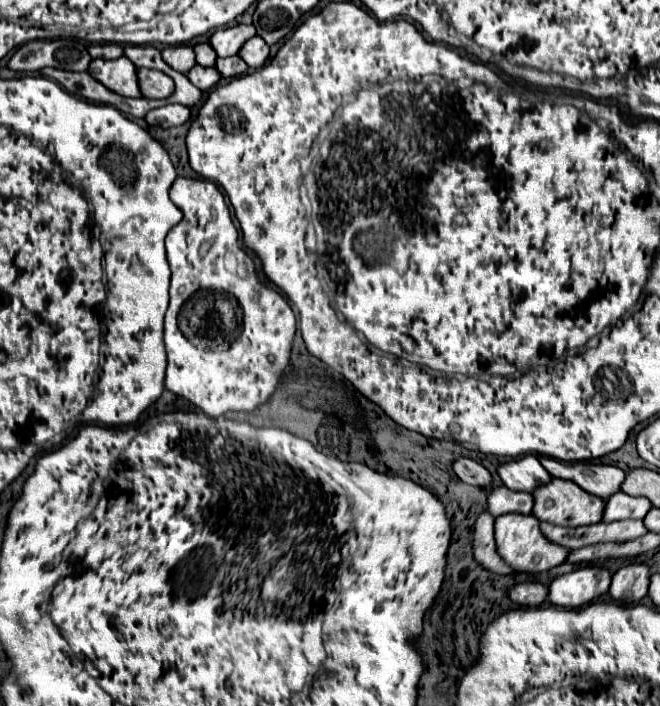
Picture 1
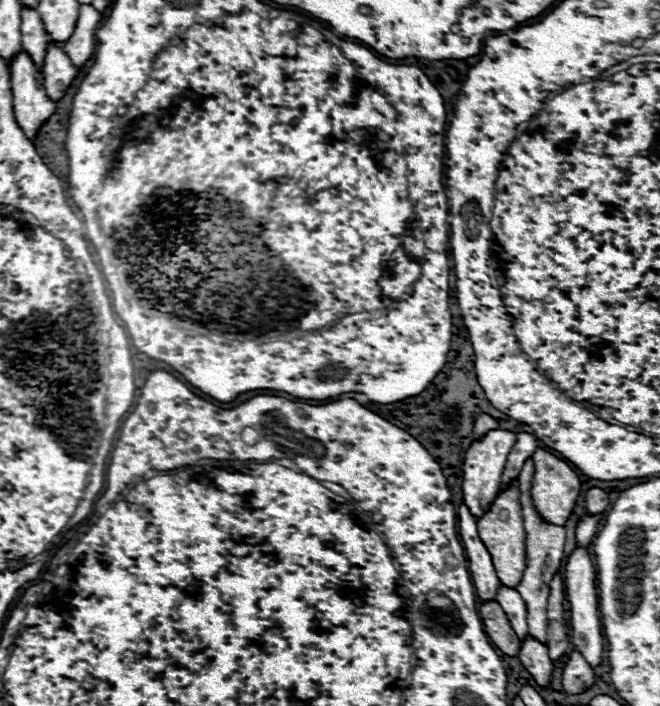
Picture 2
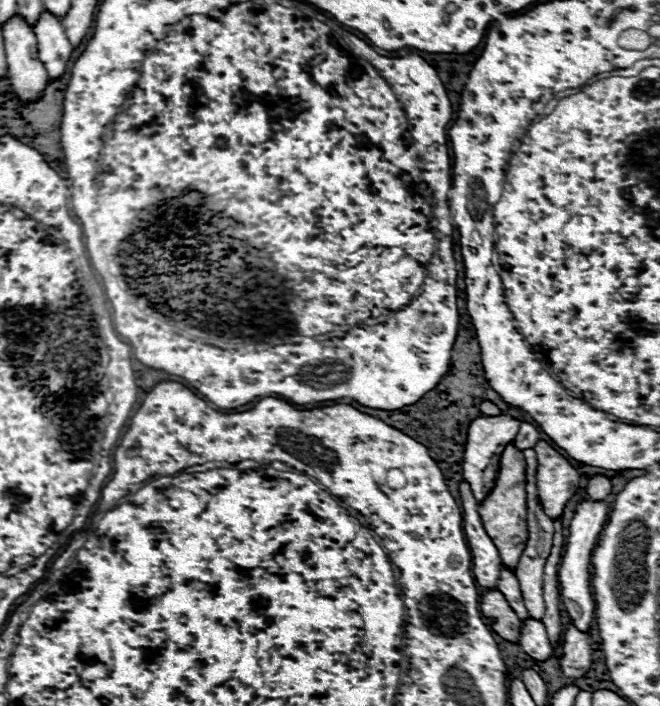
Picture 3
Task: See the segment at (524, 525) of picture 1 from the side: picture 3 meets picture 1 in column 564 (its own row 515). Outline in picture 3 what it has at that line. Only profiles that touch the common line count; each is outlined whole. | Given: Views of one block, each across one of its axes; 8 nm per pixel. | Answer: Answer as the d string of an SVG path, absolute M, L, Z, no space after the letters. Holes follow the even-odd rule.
M540 440L534 446L538 454L538 472L536 486L544 512L550 518L560 518L566 502L576 494L580 474L578 470L558 454L548 442Z

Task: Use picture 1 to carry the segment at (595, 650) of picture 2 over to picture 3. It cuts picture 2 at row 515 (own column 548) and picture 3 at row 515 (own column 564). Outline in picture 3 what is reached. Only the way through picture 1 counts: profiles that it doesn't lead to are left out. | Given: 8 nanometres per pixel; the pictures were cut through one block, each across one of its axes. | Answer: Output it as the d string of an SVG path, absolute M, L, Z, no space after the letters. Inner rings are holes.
M582 500L576 506L576 514L568 528L568 544L566 554L562 556L562 564L558 570L558 584L560 584L560 596L566 606L566 612L574 620L576 626L580 626L582 632L590 630L590 622L594 618L594 598L590 590L590 558L596 548L598 536L608 520L608 504L604 500Z

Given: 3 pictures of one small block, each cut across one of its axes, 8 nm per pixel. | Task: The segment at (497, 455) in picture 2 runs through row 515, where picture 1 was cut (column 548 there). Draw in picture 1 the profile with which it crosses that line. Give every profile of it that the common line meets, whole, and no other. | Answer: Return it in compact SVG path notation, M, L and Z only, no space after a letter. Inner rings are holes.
M524 456L520 460L502 464L498 468L498 474L510 490L520 490L520 492L534 492L540 484L548 484L552 476L542 468L540 460L536 456Z

